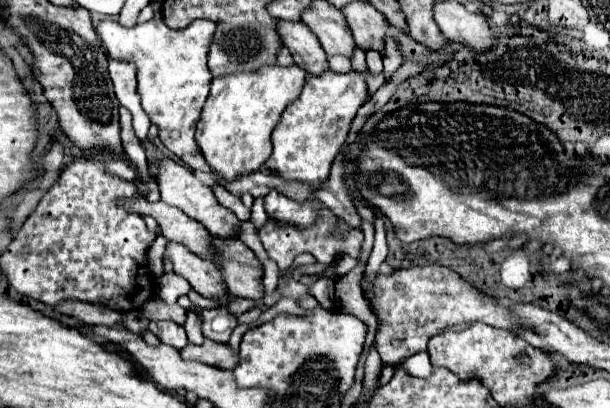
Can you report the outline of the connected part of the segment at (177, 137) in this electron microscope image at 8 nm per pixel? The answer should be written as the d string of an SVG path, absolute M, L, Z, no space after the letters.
M154 17L132 29L124 29L112 19L106 19L96 27L100 41L108 49L108 55L112 59L126 59L136 63L142 107L148 113L150 121L158 125L160 141L190 169L206 173L210 173L210 167L204 161L200 149L196 147L194 131L212 83L212 75L206 65L206 55L214 29L216 23L200 19L190 23L184 31L172 31L160 17Z

